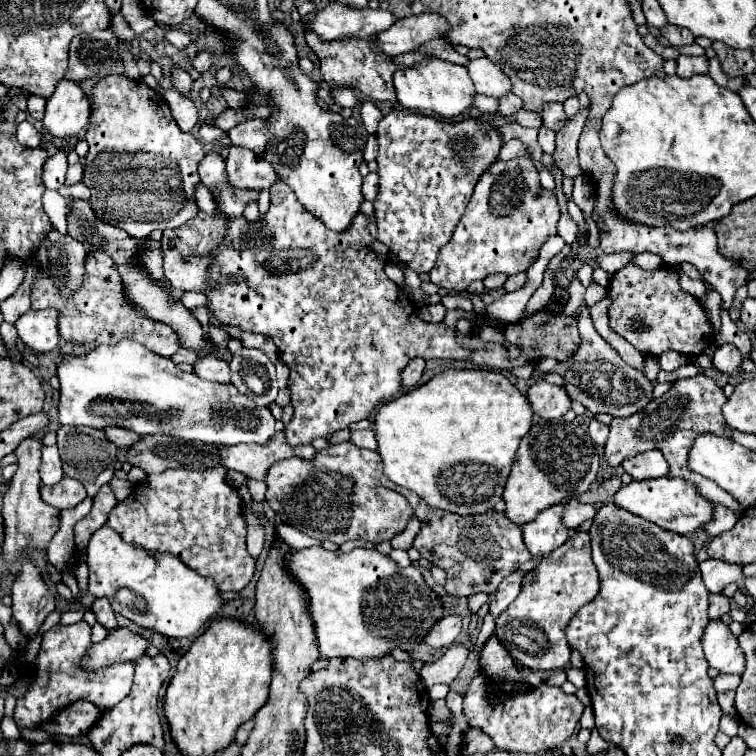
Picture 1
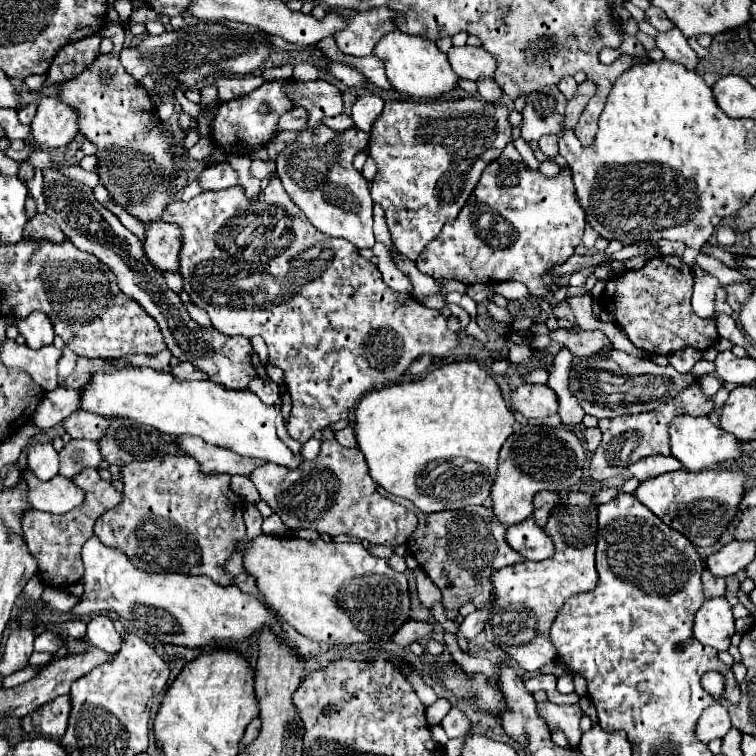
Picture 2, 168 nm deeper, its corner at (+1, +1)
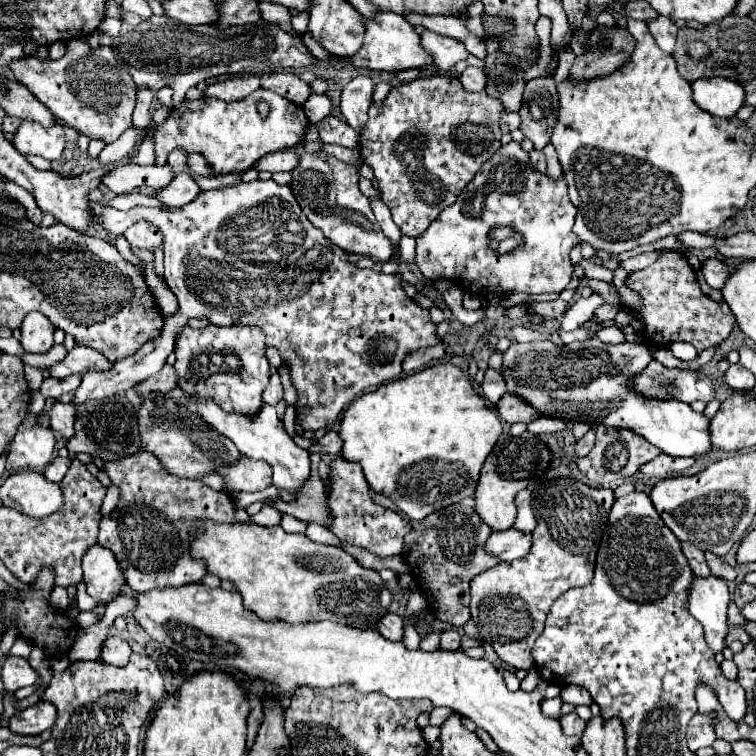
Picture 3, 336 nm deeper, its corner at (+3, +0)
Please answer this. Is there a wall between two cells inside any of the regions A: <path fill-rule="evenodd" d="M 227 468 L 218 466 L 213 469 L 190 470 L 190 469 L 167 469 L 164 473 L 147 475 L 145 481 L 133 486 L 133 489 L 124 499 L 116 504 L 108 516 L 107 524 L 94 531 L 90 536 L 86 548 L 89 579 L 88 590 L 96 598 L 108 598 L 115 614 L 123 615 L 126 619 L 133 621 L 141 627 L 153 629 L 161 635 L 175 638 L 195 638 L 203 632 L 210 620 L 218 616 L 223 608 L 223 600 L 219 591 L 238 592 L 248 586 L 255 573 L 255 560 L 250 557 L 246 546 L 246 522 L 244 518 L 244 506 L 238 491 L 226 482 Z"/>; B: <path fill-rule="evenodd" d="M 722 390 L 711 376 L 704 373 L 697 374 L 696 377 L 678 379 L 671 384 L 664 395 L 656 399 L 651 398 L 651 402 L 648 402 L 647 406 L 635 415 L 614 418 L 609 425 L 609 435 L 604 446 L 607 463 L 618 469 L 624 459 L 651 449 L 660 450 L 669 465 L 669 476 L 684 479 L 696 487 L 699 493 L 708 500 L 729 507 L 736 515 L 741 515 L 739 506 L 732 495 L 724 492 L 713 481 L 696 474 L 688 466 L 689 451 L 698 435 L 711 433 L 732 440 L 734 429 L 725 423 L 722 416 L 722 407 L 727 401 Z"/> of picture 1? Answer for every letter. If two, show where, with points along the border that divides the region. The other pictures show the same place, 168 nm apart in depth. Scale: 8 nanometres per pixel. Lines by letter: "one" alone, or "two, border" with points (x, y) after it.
A: two, border (106, 524), (126, 542), (150, 551), (173, 553), (185, 564), (209, 577), (219, 590)
B: one

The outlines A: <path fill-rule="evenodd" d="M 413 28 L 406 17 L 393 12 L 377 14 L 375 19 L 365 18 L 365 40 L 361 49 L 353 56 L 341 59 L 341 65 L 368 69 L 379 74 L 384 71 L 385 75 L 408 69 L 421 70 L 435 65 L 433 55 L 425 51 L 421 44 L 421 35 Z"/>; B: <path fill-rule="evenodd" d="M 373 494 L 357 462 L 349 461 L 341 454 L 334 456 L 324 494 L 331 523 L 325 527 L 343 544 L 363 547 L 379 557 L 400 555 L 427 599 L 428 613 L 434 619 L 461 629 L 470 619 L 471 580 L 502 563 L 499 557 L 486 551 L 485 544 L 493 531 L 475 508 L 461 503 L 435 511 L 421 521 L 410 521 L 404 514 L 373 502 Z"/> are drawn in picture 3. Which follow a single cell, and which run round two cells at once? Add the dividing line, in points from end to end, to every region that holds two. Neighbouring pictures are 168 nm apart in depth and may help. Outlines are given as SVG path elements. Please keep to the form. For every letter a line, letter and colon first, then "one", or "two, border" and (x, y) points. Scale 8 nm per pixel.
A: one
B: two, border (411, 521), (411, 529), (403, 538), (400, 554)

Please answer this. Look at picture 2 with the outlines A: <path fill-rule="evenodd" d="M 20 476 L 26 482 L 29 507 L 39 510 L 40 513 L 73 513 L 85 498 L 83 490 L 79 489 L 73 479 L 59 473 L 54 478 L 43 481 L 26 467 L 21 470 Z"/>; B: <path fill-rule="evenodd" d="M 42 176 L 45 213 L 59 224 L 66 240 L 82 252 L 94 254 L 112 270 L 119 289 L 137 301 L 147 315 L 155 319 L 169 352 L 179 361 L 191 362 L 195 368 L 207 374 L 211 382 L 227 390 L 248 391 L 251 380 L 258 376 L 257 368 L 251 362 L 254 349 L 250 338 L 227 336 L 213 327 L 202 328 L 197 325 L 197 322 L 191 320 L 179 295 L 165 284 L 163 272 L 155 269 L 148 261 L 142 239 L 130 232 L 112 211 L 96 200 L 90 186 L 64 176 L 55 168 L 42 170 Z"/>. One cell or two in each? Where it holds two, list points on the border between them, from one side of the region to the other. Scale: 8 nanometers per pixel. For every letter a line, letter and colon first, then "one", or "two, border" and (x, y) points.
A: one
B: one

